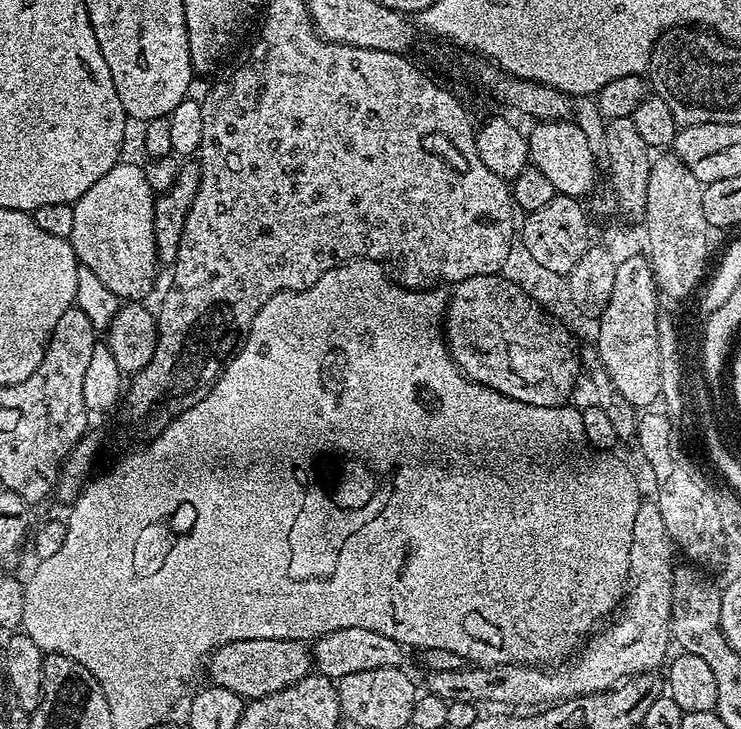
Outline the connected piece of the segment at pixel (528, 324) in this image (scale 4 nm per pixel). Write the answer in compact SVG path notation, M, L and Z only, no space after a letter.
M499 275L460 280L451 292L442 313L442 332L452 361L469 380L530 406L558 408L569 403L578 379L578 348L576 352L571 334L552 317L555 315L540 308L521 285L511 284Z

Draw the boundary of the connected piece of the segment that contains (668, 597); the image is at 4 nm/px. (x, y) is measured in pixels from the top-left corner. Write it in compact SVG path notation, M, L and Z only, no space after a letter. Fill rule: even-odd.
M641 503L640 509L634 514L628 559L630 591L623 605L624 616L617 615L605 632L597 631L591 637L592 645L571 661L573 664L569 666L568 672L560 672L557 676L546 672L542 676L536 676L536 666L531 672L497 672L492 666L492 676L484 676L484 666L468 666L468 676L464 676L464 688L459 695L464 700L473 702L483 702L488 696L492 696L492 702L502 702L505 706L512 700L530 700L534 706L548 706L553 702L563 701L563 696L591 696L594 692L605 692L607 688L614 688L628 677L637 676L639 672L659 669L659 664L663 665L669 659L668 640L670 644L672 636L672 548L674 549L674 541L663 525L658 504ZM500 680L504 680L504 684L500 684Z

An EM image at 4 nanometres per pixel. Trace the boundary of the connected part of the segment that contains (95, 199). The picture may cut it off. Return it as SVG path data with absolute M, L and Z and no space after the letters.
M117 162L113 168L86 194L82 194L74 204L74 230L70 237L72 249L76 252L77 261L94 272L100 282L124 302L140 302L152 288L152 279L156 276L158 261L156 243L154 242L154 191L148 185L148 176L136 164Z

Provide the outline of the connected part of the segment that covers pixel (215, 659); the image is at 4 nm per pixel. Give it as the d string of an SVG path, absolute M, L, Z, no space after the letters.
M300 638L235 640L229 644L223 644L212 653L206 664L206 672L208 668L209 674L212 675L211 683L215 687L234 690L248 702L260 700L263 696L293 687L313 671L314 652L309 645L307 648L304 642Z

